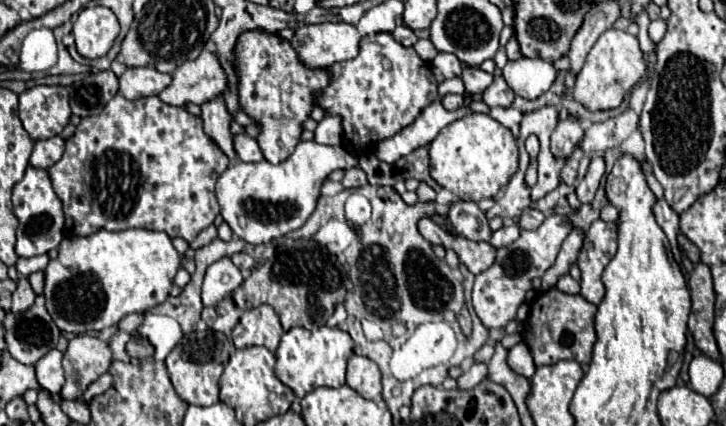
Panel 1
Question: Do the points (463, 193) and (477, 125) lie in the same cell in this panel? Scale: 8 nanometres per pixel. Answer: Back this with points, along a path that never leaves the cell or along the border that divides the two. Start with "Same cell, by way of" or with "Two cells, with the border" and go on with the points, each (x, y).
Same cell, by way of (485, 174)

